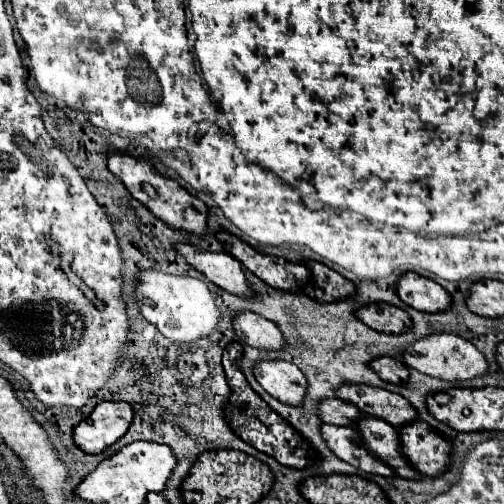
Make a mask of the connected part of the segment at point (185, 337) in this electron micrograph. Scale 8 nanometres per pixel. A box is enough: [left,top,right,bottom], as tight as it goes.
[136,270,222,342]

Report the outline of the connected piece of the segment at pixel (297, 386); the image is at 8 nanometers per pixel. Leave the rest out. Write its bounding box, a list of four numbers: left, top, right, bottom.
[254,362,308,404]

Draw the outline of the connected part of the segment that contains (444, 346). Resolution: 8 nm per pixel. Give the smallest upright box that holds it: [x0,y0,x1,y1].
[404,334,488,382]

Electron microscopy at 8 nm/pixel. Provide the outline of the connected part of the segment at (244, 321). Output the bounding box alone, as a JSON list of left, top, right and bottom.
[234,312,286,350]

